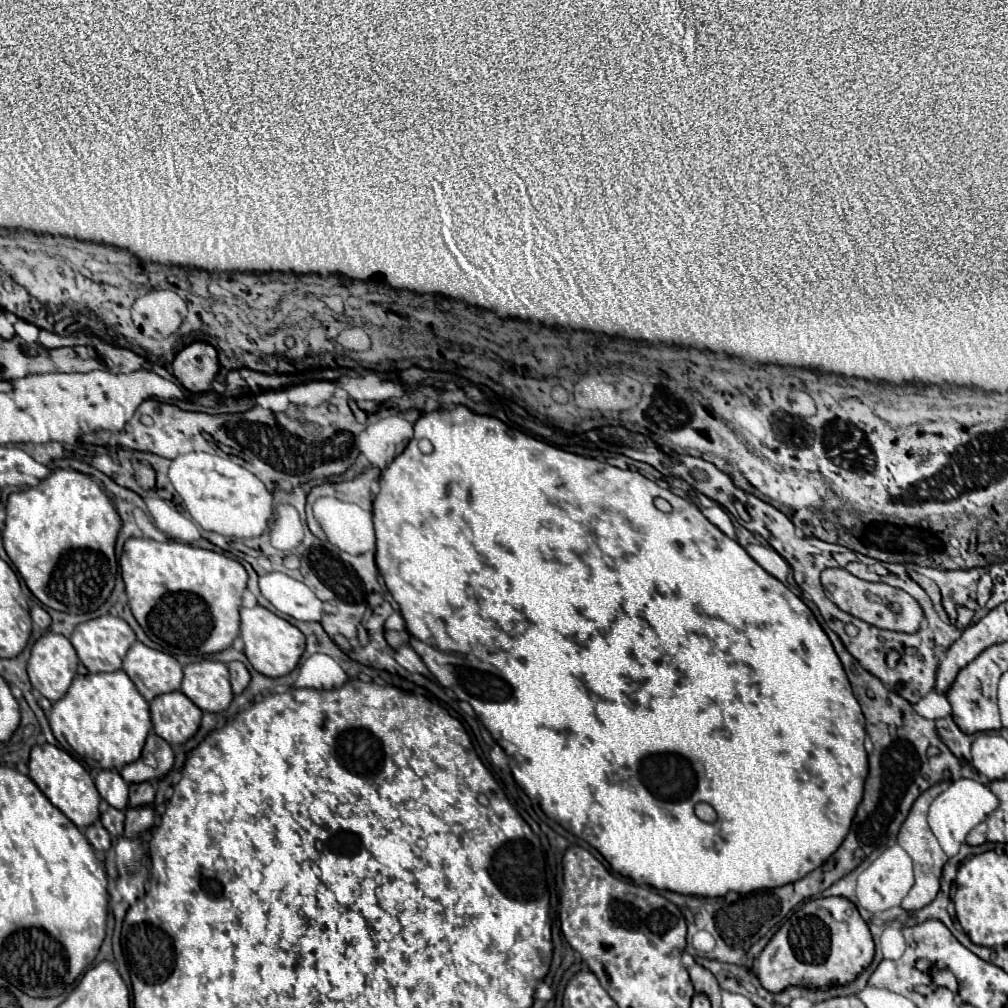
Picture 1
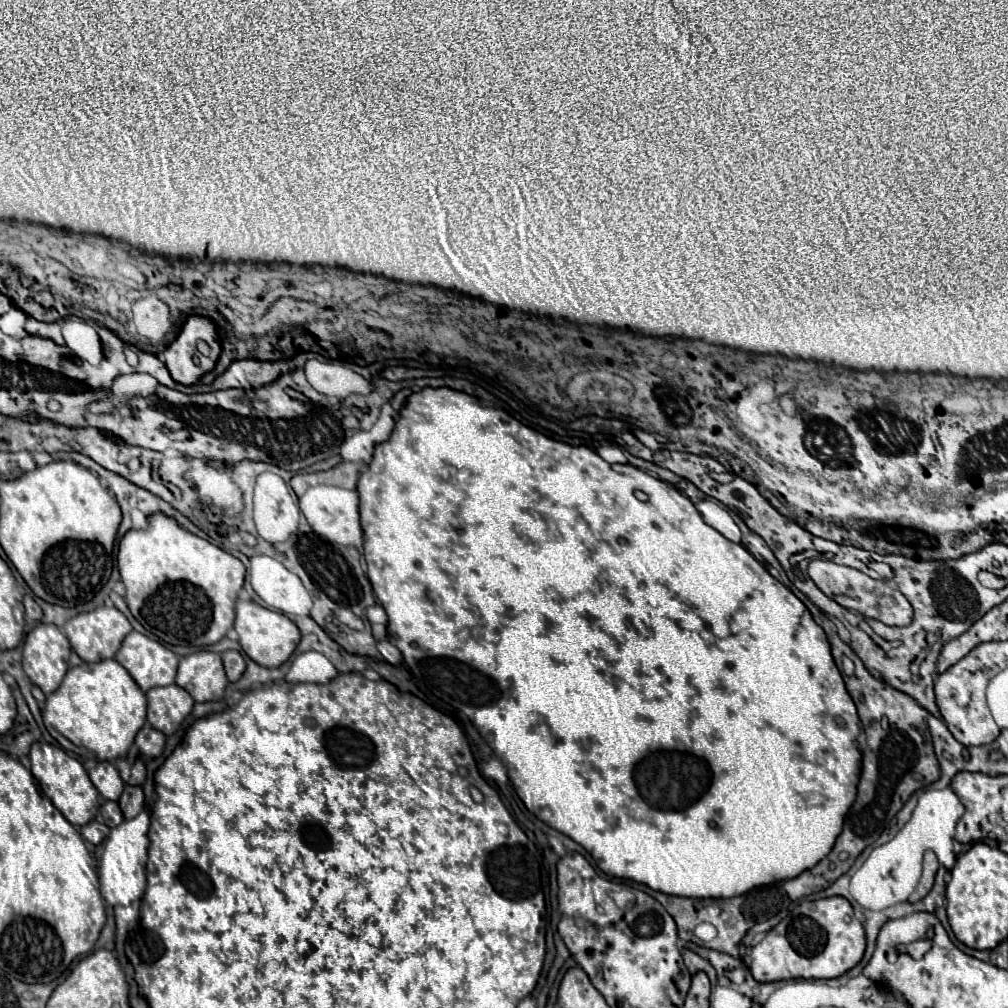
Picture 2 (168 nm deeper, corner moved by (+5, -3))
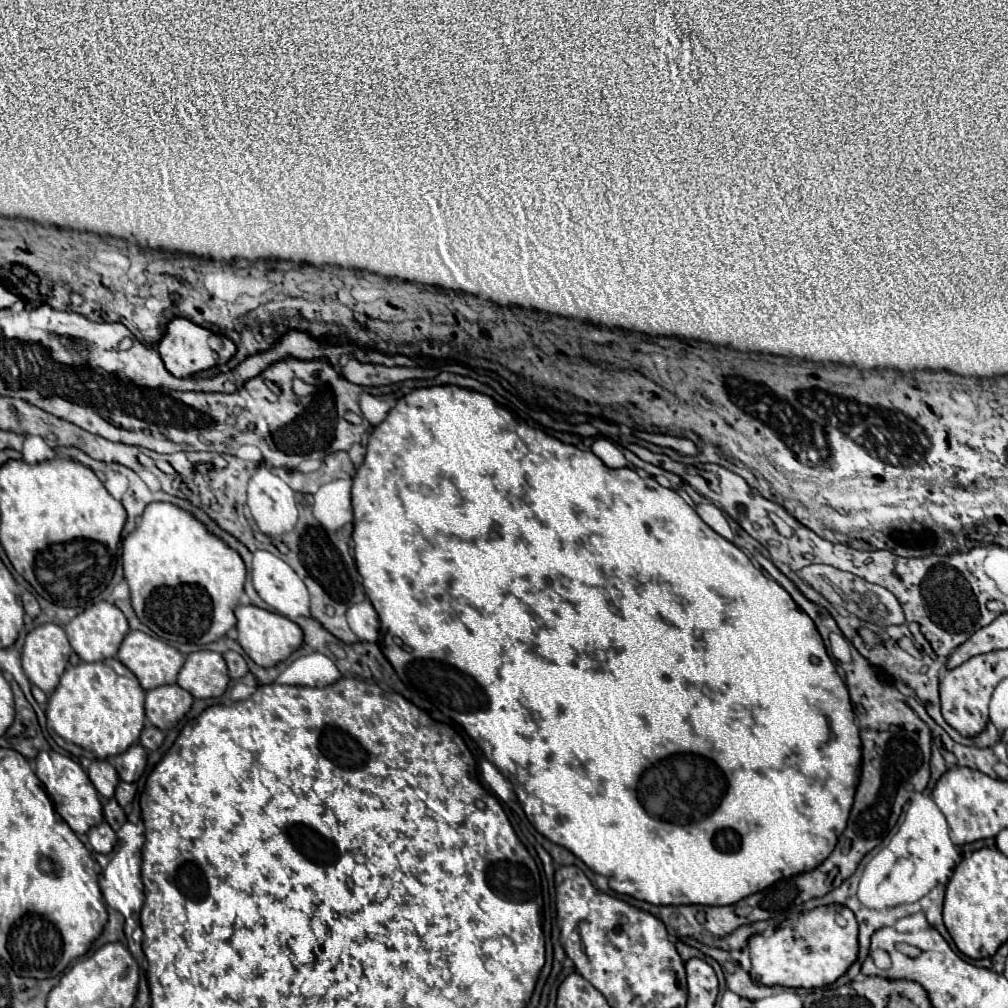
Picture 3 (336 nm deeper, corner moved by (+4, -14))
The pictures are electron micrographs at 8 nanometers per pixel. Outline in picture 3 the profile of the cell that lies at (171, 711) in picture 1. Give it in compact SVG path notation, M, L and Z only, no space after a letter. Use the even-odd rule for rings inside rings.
M178 685L156 687L146 691L146 717L154 727L170 731L180 719L184 719L192 703L194 697Z

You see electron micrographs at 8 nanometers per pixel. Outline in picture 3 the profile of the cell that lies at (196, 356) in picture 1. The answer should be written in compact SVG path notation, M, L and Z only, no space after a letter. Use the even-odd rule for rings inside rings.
M178 317L178 319L172 319L168 323L168 331L158 345L158 351L160 351L160 357L162 357L168 373L184 379L184 377L190 377L194 373L206 371L218 363L226 363L236 353L236 345L224 335L216 335L210 329L204 329L188 319Z

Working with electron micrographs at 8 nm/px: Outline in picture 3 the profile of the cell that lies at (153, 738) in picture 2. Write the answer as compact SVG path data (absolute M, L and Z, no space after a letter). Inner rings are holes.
M146 725L142 735L140 735L140 745L148 751L156 751L164 741L164 733L158 729L158 727L152 727L152 725Z

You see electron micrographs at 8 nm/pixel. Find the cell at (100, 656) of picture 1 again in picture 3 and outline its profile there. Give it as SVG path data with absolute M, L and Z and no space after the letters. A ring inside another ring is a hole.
M102 601L102 603L96 603L94 607L90 607L90 609L82 611L80 615L76 615L68 625L64 625L64 631L68 635L68 641L70 641L72 649L76 651L76 655L84 663L98 663L98 661L116 657L124 637L130 631L130 627L128 627L128 621L126 621L124 613L116 605L110 605L110 603Z

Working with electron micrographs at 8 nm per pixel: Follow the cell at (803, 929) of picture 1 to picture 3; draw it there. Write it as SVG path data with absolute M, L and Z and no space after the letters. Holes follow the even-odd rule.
M828 905L806 911L796 925L778 929L770 937L756 935L750 939L750 977L756 985L780 987L826 987L842 977L858 959L858 923L854 913L844 905Z

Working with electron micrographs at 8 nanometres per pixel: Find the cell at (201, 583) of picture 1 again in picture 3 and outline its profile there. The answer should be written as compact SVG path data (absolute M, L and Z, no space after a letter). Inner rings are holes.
M150 503L140 517L140 525L122 538L122 564L124 579L132 593L132 607L138 619L162 641L208 645L222 639L232 627L236 627L234 607L244 591L246 567L240 555L224 545L218 537L210 535L206 527L190 513L168 503Z

